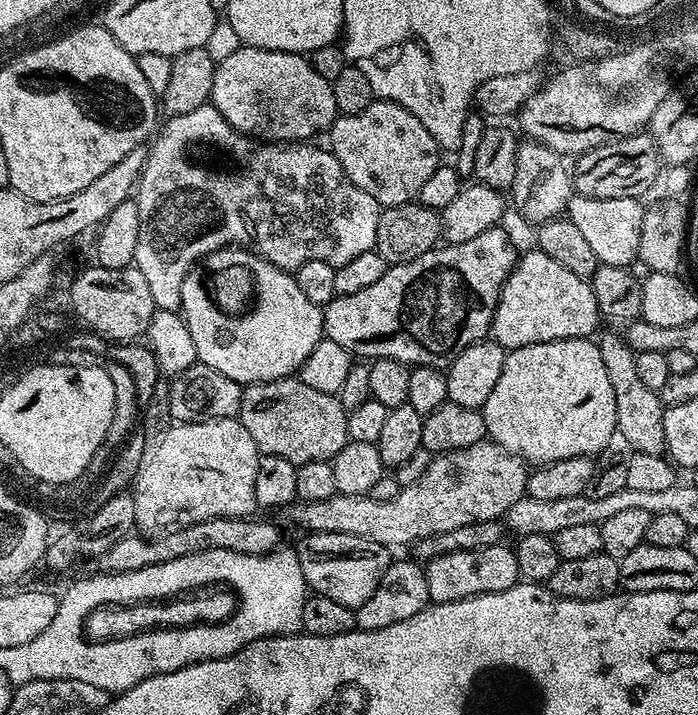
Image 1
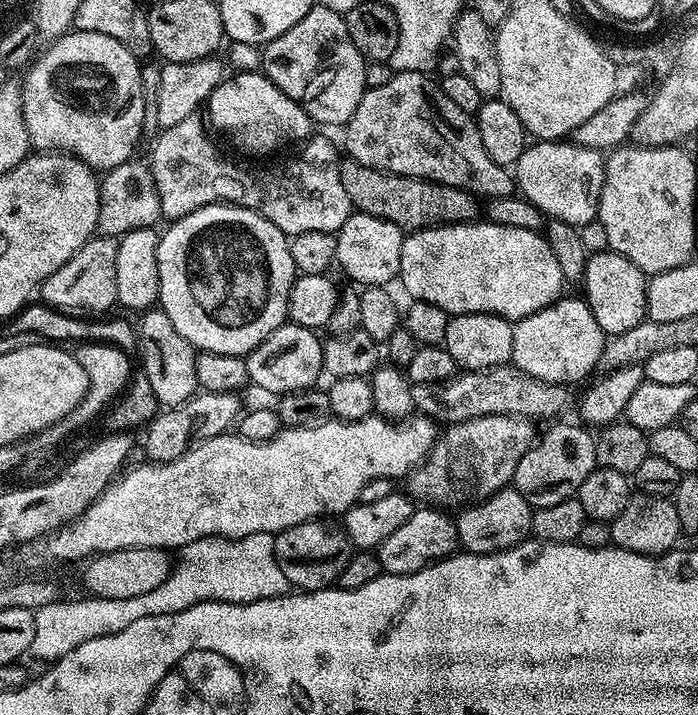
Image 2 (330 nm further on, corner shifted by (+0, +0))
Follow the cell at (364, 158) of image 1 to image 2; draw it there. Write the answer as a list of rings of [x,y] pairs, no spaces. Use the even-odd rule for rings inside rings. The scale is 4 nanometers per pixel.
[[[396,72],[386,86],[368,88],[362,102],[358,102],[358,110],[354,110],[343,129],[343,151],[362,166],[370,166],[374,170],[432,180],[436,184],[463,188],[481,197],[484,195],[484,198],[513,195],[517,191],[515,175],[486,154],[475,119],[464,112],[462,106],[454,106],[454,102],[444,97],[430,77],[422,72]]]

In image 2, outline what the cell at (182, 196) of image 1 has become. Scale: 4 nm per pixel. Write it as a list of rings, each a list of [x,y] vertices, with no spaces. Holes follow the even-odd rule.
[[[196,114],[187,116],[178,122],[178,126],[163,129],[159,133],[161,136],[152,144],[152,181],[160,203],[160,214],[165,221],[182,218],[204,204],[237,204],[239,208],[249,208],[262,218],[274,222],[278,230],[291,238],[298,234],[310,234],[310,230],[335,234],[346,222],[346,218],[352,215],[354,209],[350,198],[346,198],[346,189],[343,188],[340,177],[341,153],[338,148],[336,153],[335,146],[326,137],[316,134],[304,140],[298,148],[300,153],[281,164],[272,164],[269,168],[243,168],[242,165],[227,160],[216,149],[215,142],[208,137],[209,129],[205,121],[200,121],[198,117]]]

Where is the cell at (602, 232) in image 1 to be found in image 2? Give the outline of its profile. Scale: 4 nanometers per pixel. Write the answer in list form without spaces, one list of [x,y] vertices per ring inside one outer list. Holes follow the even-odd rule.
[[[541,140],[525,147],[514,165],[519,195],[539,208],[545,217],[574,225],[597,219],[604,185],[605,157],[593,148],[558,140]]]

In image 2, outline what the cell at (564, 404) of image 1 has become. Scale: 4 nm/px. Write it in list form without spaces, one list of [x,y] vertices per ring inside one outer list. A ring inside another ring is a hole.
[[[561,298],[555,304],[515,321],[511,363],[534,379],[572,386],[587,372],[597,371],[605,339],[606,334],[602,326],[598,326],[598,318],[594,318],[587,302]]]

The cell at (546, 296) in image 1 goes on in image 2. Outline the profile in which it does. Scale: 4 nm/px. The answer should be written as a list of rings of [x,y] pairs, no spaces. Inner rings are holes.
[[[491,222],[480,223],[437,224],[409,231],[405,235],[398,280],[399,283],[404,283],[412,300],[437,304],[449,314],[489,312],[515,322],[561,299],[560,287],[565,287],[566,281],[562,270],[558,270],[558,258],[554,258],[554,250],[540,232]]]

